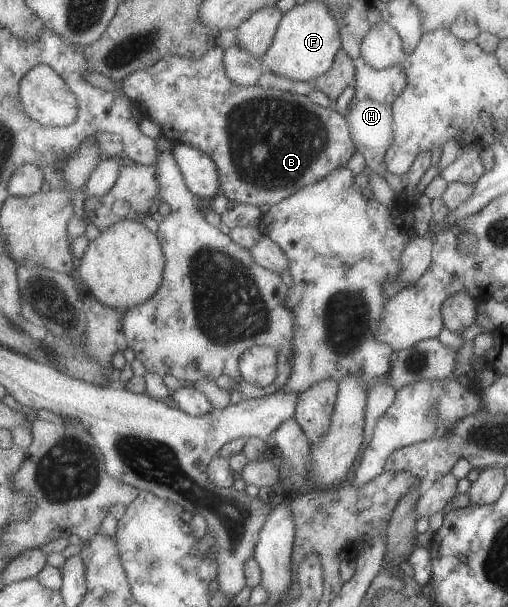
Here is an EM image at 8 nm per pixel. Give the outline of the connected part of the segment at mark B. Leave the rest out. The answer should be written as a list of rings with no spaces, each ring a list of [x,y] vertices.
[[[216,46],[198,59],[168,56],[147,70],[134,72],[122,82],[123,90],[143,116],[161,125],[165,138],[174,144],[185,143],[207,153],[219,173],[220,194],[240,203],[278,205],[302,188],[319,182],[348,164],[358,149],[346,116],[332,107],[315,104],[306,95],[234,85],[227,78],[225,52],[224,48]]]

